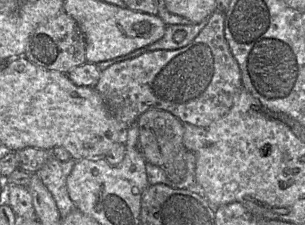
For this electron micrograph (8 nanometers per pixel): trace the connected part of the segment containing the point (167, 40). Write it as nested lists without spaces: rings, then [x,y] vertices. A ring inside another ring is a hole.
[[[210,17],[204,18],[200,23],[196,25],[166,25],[164,36],[155,43],[152,43],[143,48],[139,48],[133,52],[126,55],[116,57],[107,61],[102,61],[97,65],[98,69],[103,71],[110,65],[121,62],[130,58],[137,57],[144,52],[161,50],[175,50],[188,45],[206,26]]]

